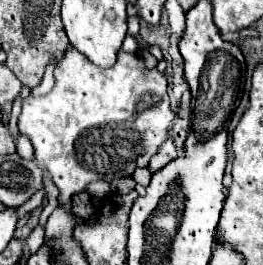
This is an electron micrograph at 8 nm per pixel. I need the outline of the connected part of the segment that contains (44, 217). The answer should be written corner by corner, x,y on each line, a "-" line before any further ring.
44,179
43,184
48,204
43,208
40,214
39,224
44,227
51,213
58,206
57,198
59,191
50,179

